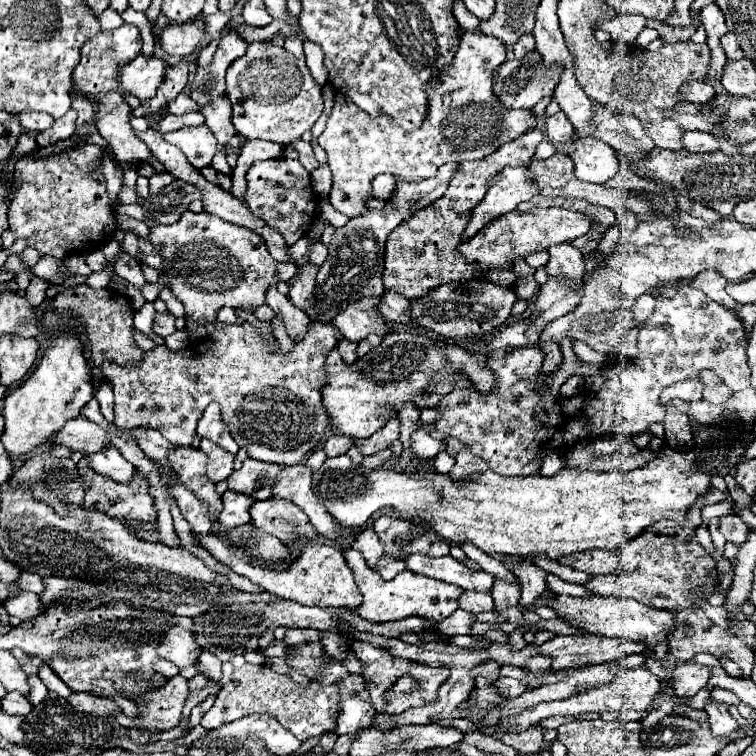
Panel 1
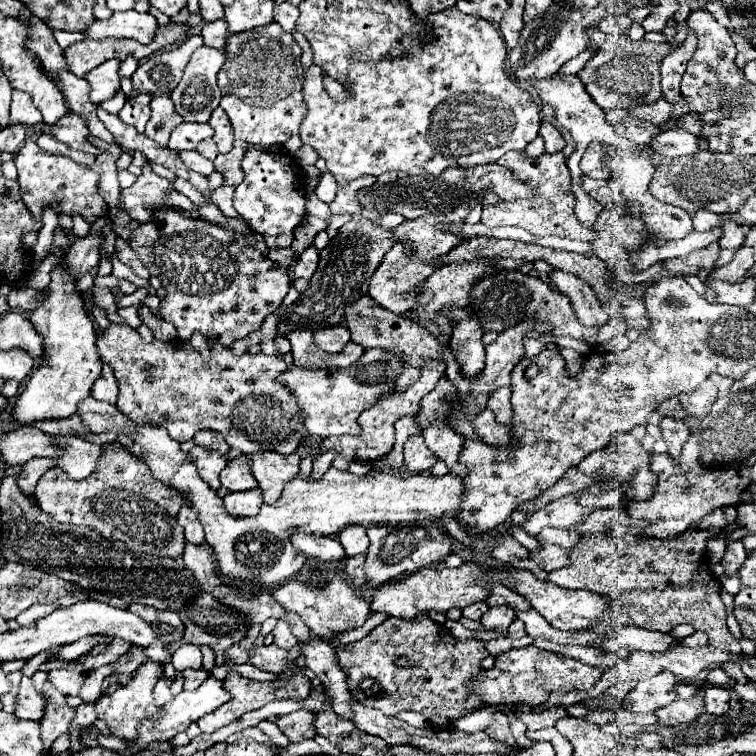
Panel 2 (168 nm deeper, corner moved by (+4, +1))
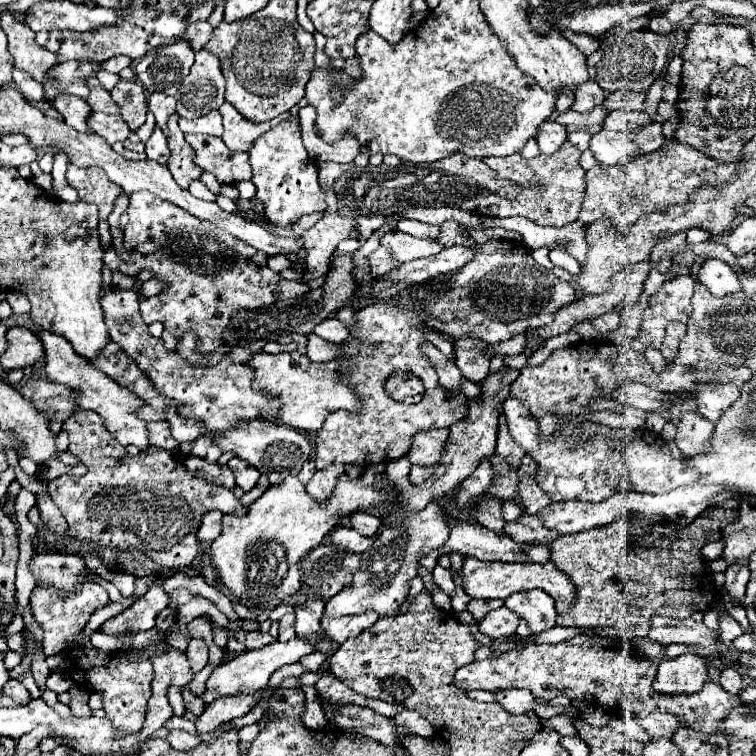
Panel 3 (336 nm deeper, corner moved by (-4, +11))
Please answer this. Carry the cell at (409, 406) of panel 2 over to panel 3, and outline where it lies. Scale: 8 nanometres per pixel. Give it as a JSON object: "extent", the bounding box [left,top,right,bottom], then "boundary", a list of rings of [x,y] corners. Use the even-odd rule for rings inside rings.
{"extent":[316,301,466,469],"boundary":[[[376,301],[364,309],[358,309],[354,321],[354,333],[350,333],[340,345],[340,355],[336,361],[350,361],[350,365],[342,365],[342,377],[346,377],[346,381],[354,385],[358,397],[362,397],[362,409],[358,413],[336,411],[326,417],[316,435],[316,469],[326,469],[332,463],[358,463],[362,467],[372,467],[378,463],[396,461],[410,451],[414,433],[450,427],[466,419],[466,397],[458,397],[442,389],[434,369],[422,355],[420,345],[426,341],[426,333],[422,329],[430,327],[416,317],[414,309],[404,313],[394,301]],[[394,371],[410,371],[424,383],[426,393],[420,403],[406,405],[388,397],[384,391],[384,381]]]}

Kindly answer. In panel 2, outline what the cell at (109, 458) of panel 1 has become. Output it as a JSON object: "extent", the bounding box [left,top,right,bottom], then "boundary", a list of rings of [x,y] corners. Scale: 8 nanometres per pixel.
{"extent":[56,435,102,479],"boundary":[[[58,435],[58,445],[64,449],[64,455],[56,459],[56,465],[62,467],[72,479],[86,479],[94,473],[98,459],[102,457],[102,449],[96,443],[90,443],[80,437],[64,437]]]}

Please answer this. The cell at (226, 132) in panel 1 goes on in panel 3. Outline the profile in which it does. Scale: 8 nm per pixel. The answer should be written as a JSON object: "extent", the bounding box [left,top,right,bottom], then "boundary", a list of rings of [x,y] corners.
{"extent":[220,103,278,151],"boundary":[[[224,103],[220,107],[220,113],[224,117],[222,141],[232,151],[250,151],[254,141],[260,135],[264,135],[268,129],[272,129],[272,125],[278,123],[278,119],[274,119],[270,123],[250,123],[230,103]]]}

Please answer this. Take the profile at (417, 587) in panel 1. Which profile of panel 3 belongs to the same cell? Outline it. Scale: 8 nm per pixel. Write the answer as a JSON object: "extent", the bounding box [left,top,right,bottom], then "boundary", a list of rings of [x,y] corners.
{"extent":[460,557,574,613],"boundary":[[[474,557],[464,559],[462,575],[460,575],[464,589],[474,599],[506,599],[512,593],[528,591],[528,589],[542,589],[556,601],[556,611],[566,613],[574,603],[574,585],[566,573],[562,573],[552,561],[548,563],[492,563],[492,561],[478,561]]]}

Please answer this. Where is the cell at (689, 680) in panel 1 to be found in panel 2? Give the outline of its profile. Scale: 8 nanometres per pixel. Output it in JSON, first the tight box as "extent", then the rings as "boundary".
{"extent":[704,667,734,687],"boundary":[[[714,667],[714,669],[710,669],[710,673],[708,673],[708,679],[704,681],[704,687],[728,687],[728,685],[732,685],[734,681],[720,669],[720,667]]]}

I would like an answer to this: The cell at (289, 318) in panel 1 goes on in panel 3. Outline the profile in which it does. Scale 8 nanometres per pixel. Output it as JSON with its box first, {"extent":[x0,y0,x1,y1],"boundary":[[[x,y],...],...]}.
{"extent":[308,335,338,363],"boundary":[[[310,335],[308,337],[308,357],[310,357],[310,361],[314,361],[314,363],[322,363],[322,361],[332,361],[336,355],[338,355],[338,345],[334,345],[334,343],[330,343],[330,341],[324,341],[324,339],[320,339],[318,335]]]}

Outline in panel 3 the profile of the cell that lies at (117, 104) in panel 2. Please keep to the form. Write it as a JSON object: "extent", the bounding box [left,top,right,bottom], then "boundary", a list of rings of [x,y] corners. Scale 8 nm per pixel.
{"extent":[94,71,118,89],"boundary":[[[98,71],[98,73],[94,73],[94,77],[104,85],[104,89],[112,89],[116,83],[118,83],[118,75],[114,75],[114,73],[108,73],[108,71]]]}

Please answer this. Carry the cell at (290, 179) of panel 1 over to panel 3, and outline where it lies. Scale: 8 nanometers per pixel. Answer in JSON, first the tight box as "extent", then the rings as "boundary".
{"extent":[250,117,326,229],"boundary":[[[288,117],[264,133],[250,149],[252,183],[256,185],[256,197],[266,205],[266,217],[288,229],[302,215],[326,211],[326,199],[318,181],[318,167],[310,161],[302,145],[302,129],[298,117]]]}

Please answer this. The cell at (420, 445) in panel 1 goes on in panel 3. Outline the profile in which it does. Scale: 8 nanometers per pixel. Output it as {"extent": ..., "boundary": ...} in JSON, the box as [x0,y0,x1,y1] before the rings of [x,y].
{"extent":[406,429,448,467],"boundary":[[[432,429],[432,431],[416,433],[412,441],[412,449],[406,457],[410,459],[410,463],[420,467],[436,465],[446,439],[448,439],[448,429]]]}

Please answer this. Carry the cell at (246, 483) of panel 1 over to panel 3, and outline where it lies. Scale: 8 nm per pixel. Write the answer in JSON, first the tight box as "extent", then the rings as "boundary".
{"extent":[228,457,260,491],"boundary":[[[232,457],[232,459],[228,461],[228,467],[234,471],[236,483],[238,483],[238,487],[242,487],[244,491],[250,491],[250,489],[256,485],[258,477],[260,477],[258,469],[254,469],[248,461],[242,461],[242,459],[238,459],[238,457]]]}

